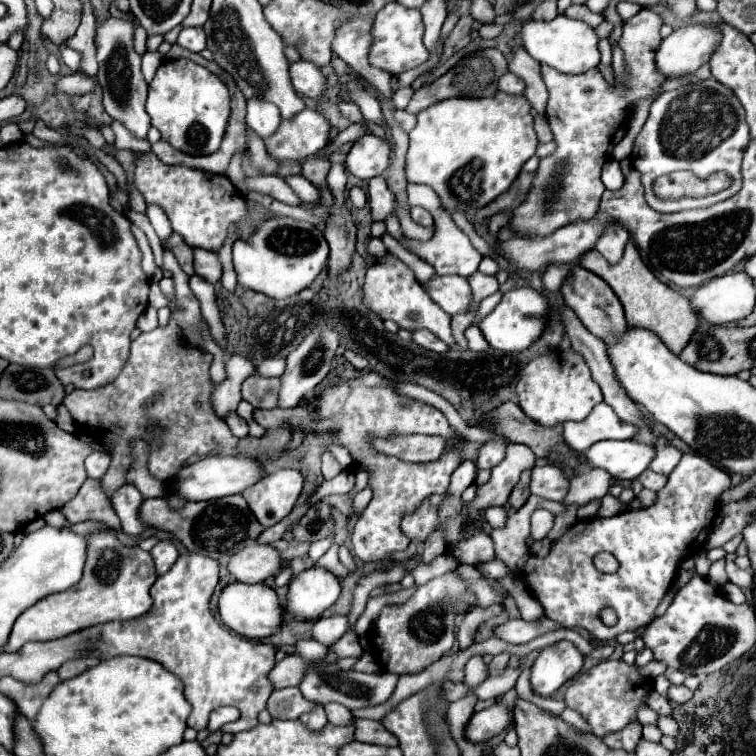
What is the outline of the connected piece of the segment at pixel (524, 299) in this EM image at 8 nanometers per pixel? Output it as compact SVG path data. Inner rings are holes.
M530 286L514 288L510 292L504 292L500 304L480 322L480 330L484 332L488 344L496 350L502 350L502 352L526 350L526 346L532 346L546 330L548 312L550 312L550 304L542 292Z

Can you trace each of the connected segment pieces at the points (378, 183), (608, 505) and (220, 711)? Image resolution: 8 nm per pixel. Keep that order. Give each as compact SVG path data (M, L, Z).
M382 176L368 180L368 204L374 220L384 220L388 214L394 214L394 194Z
M606 494L606 496L602 498L602 506L600 506L600 510L598 510L598 516L600 516L600 518L610 518L610 516L616 516L616 514L624 512L626 508L628 508L628 504L620 502L620 498L616 498L616 496L612 496L612 494Z
M220 706L220 708L212 710L208 730L210 730L210 732L216 732L216 730L218 730L218 728L222 728L224 724L238 720L238 716L240 716L240 712L238 712L234 706Z

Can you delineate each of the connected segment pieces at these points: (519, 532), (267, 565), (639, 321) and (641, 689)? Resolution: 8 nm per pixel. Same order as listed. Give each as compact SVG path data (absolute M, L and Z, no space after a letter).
M530 496L526 500L526 504L508 518L504 528L496 528L490 534L500 560L514 574L520 574L522 568L526 566L528 558L530 558L526 538L528 538L528 532L530 532L530 516L538 508L544 508L544 510L552 512L554 516L566 512L566 506L560 504L560 502L550 502L550 500L544 500L544 498L538 498L538 496Z
M252 542L246 546L246 550L240 550L234 554L228 562L228 572L238 580L246 584L264 582L266 578L274 576L282 566L286 566L280 558L280 552L272 546L260 546Z
M630 240L624 252L624 258L618 264L608 264L602 254L598 254L596 250L586 252L582 258L582 266L594 274L598 274L618 296L618 300L624 306L624 314L626 314L626 324L628 328L644 328L654 332L668 350L672 350L674 354L680 354L686 348L686 342L690 342L694 330L698 330L698 316L694 314L694 310L686 304L686 298L680 296L676 290L666 286L664 282L660 282L642 262L634 242Z
M602 660L588 672L580 674L566 690L566 706L576 710L592 728L596 736L616 732L624 728L630 720L636 720L636 708L644 704L644 696L650 692L650 680L642 678L634 666L628 666L624 660Z

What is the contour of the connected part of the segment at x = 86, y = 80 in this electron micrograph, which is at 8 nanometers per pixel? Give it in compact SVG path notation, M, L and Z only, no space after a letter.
M80 72L64 76L58 80L58 90L64 94L88 94L96 88L96 80L90 76L84 76Z

